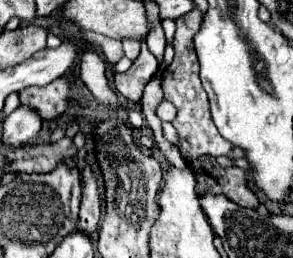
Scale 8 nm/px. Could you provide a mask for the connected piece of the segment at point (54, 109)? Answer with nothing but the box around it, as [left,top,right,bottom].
[18,77,70,121]

